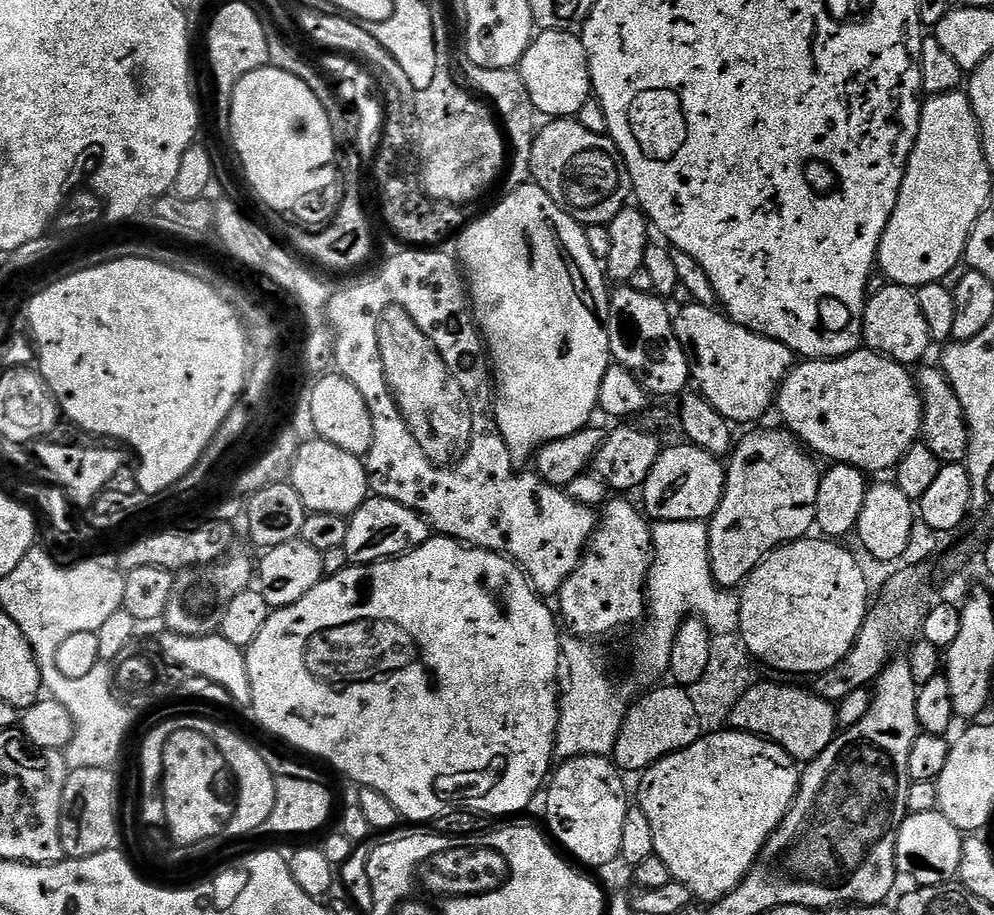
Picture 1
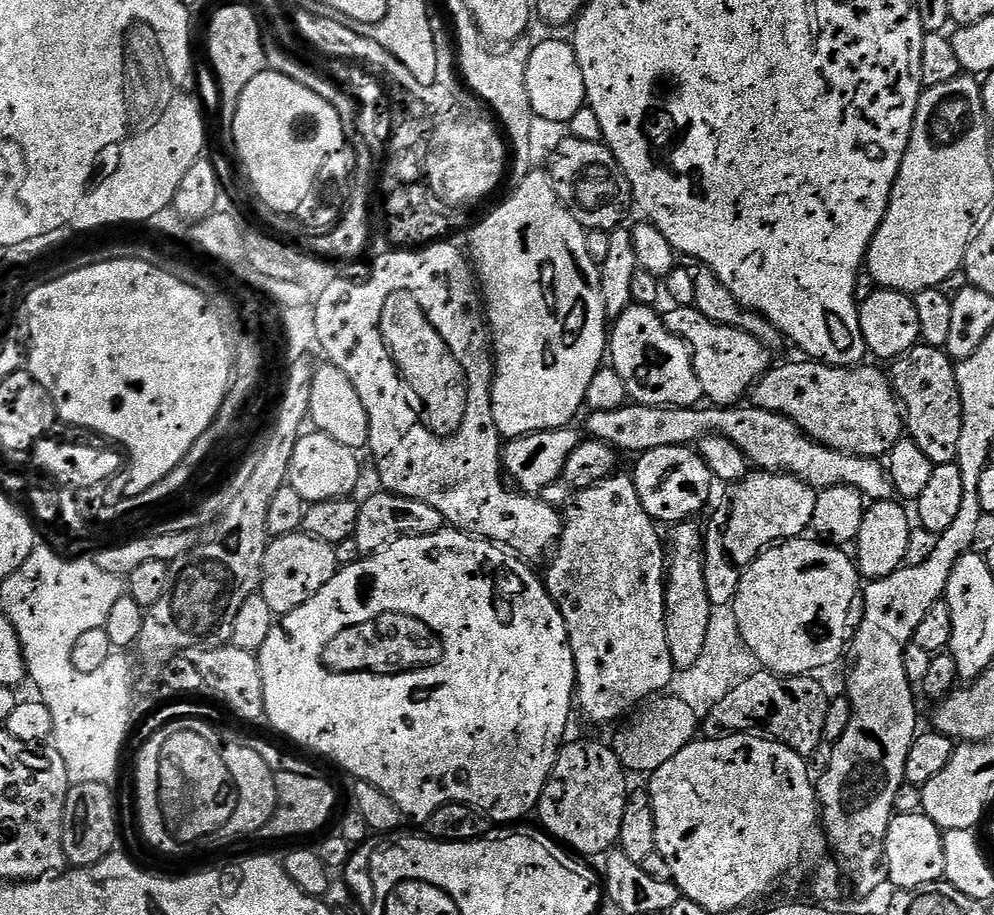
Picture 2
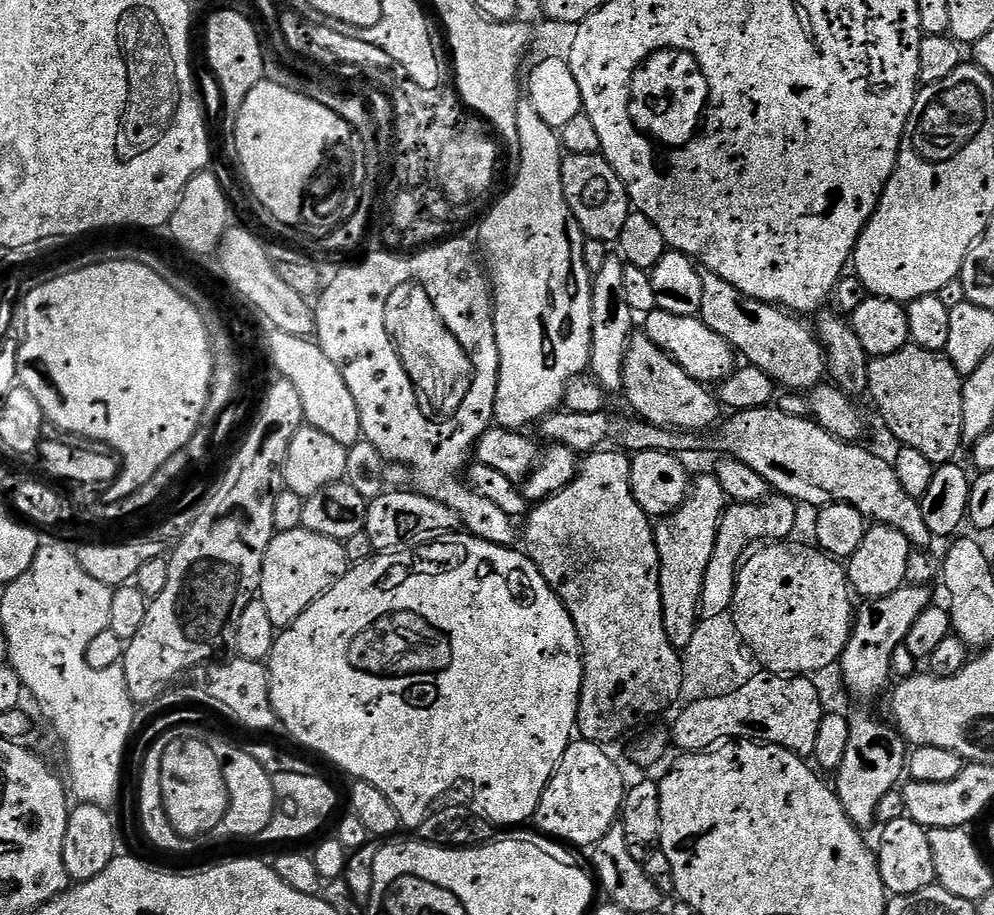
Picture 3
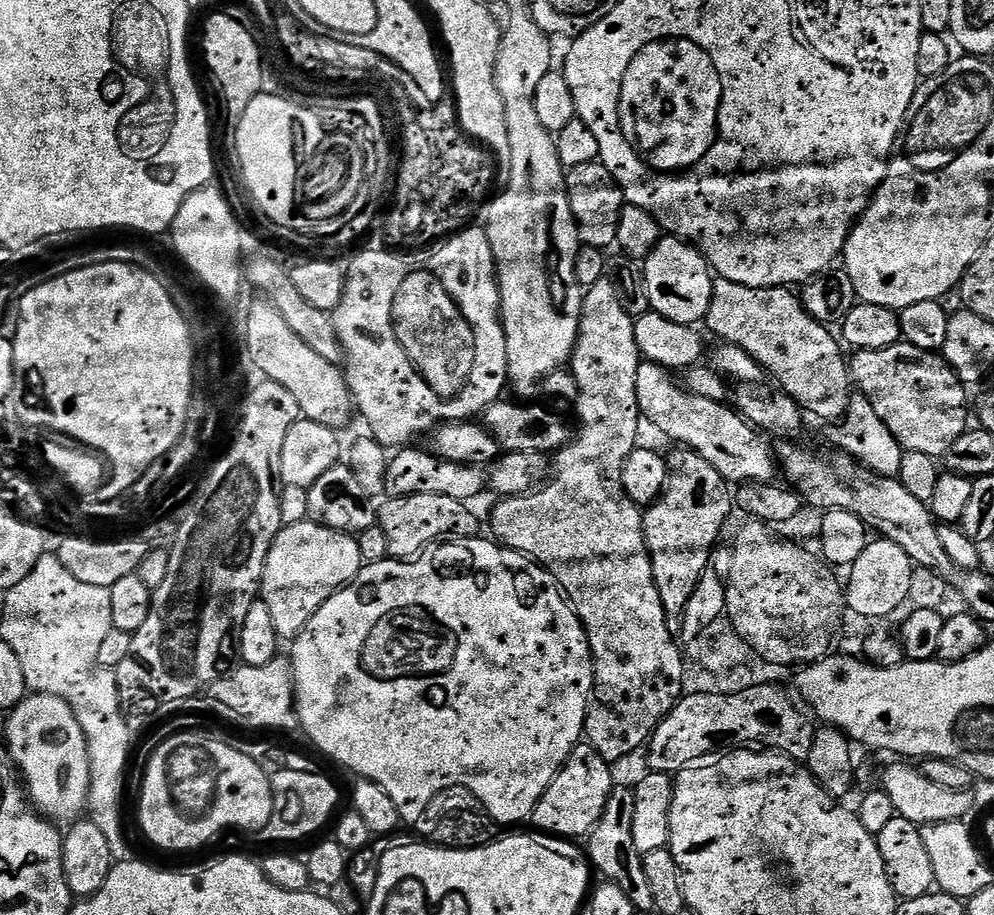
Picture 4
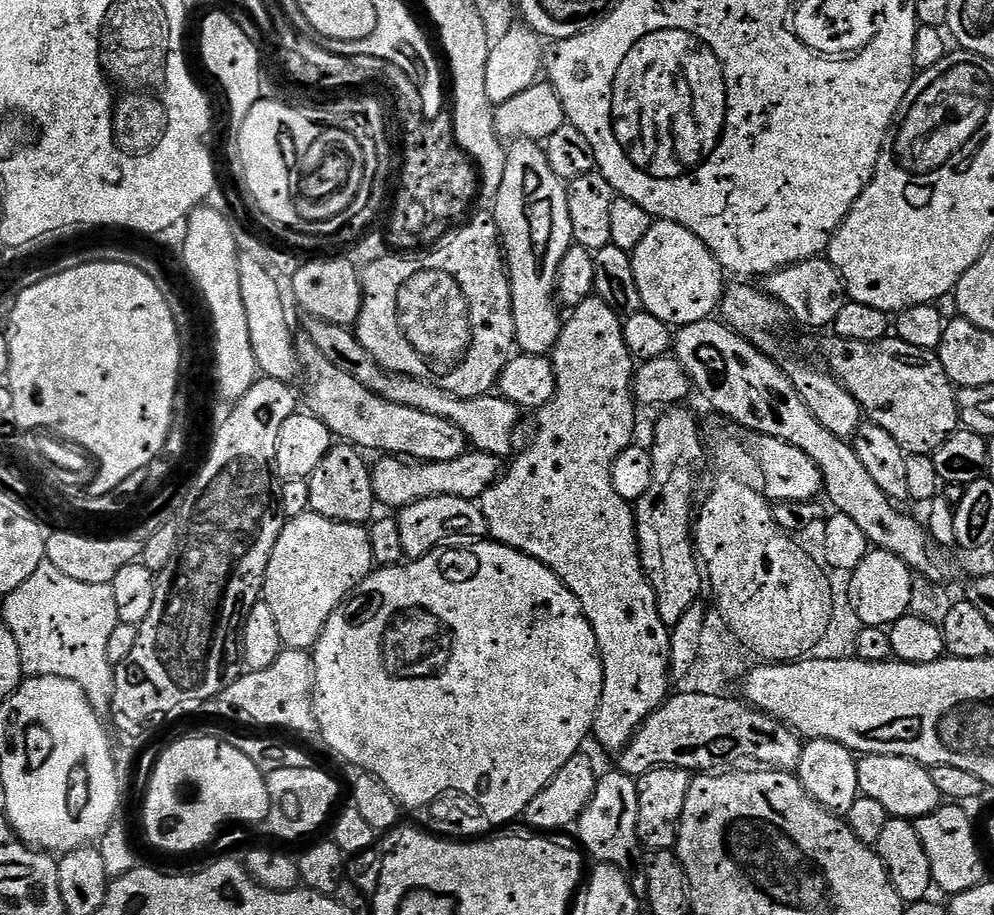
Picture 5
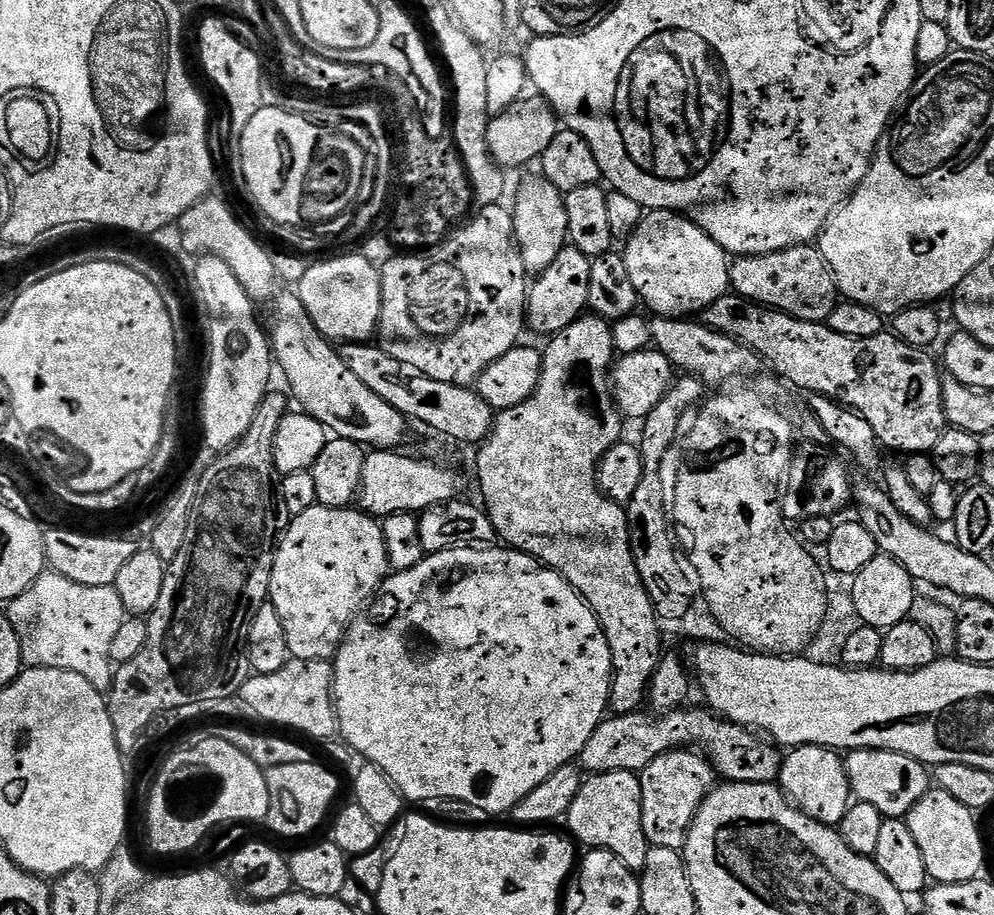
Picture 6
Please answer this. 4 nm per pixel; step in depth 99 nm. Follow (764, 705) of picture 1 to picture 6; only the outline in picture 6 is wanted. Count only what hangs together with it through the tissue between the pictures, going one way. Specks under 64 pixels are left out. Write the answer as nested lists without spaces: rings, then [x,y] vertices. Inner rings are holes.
[[[692,707],[657,716],[652,714],[643,716],[643,711],[640,710],[631,714],[609,715],[601,720],[594,734],[590,734],[590,742],[582,746],[578,757],[579,767],[588,774],[597,772],[638,774],[663,752],[699,750],[712,765],[717,777],[725,781],[737,784],[771,784],[779,781],[782,756],[771,743],[763,744],[760,741],[763,739],[755,731],[739,728],[738,725],[703,707],[700,707],[701,709]]]

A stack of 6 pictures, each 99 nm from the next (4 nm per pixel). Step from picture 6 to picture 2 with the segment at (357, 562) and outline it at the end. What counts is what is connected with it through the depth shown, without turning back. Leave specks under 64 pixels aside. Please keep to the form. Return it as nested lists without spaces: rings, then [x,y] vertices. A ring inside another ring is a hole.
[[[307,534],[277,536],[269,543],[264,555],[264,574],[260,578],[258,592],[266,598],[272,613],[282,617],[290,610],[302,606],[302,602],[314,598],[314,594],[318,594],[318,590],[322,590],[322,586],[334,578],[337,570],[333,545]]]

